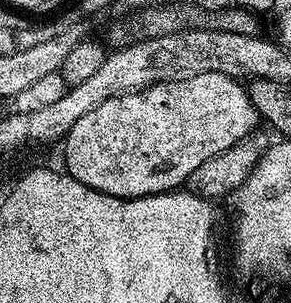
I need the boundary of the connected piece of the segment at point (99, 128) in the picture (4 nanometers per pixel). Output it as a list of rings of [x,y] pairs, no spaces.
[[[218,71],[195,73],[184,79],[156,83],[135,93],[111,97],[111,101],[103,101],[103,105],[95,105],[95,109],[79,117],[65,135],[64,170],[75,177],[75,181],[120,199],[163,195],[188,184],[191,173],[195,173],[203,161],[215,157],[215,153],[223,153],[223,149],[231,149],[231,145],[243,137],[254,134],[258,130],[257,123],[259,116],[255,105],[249,100],[248,90],[238,80]]]

